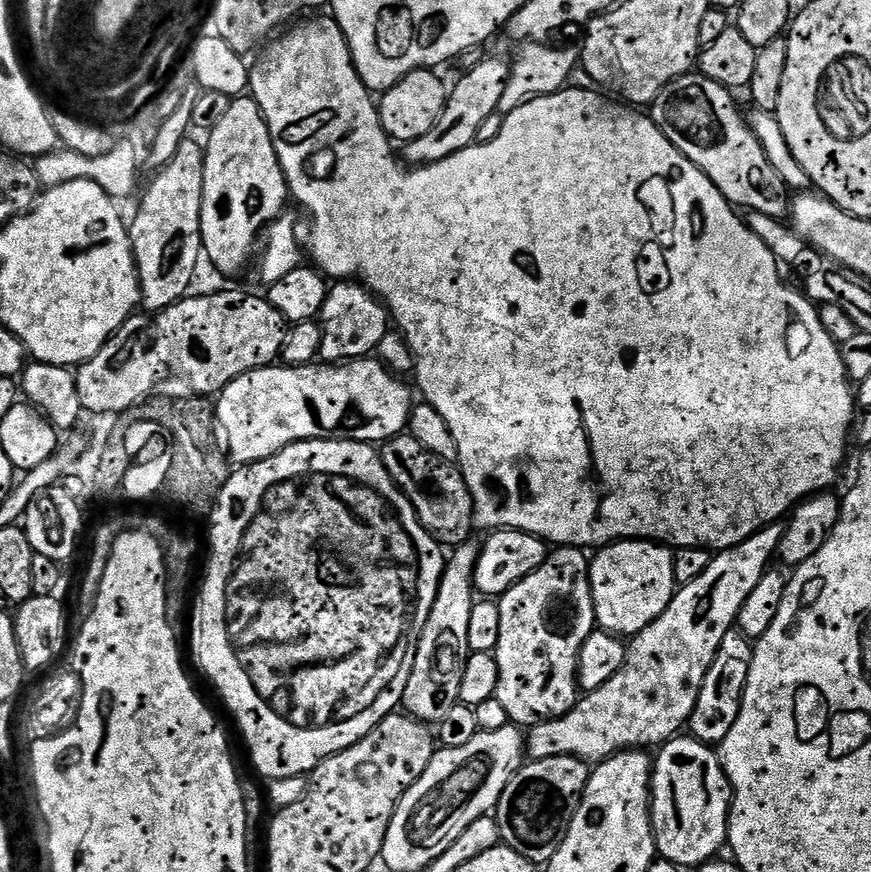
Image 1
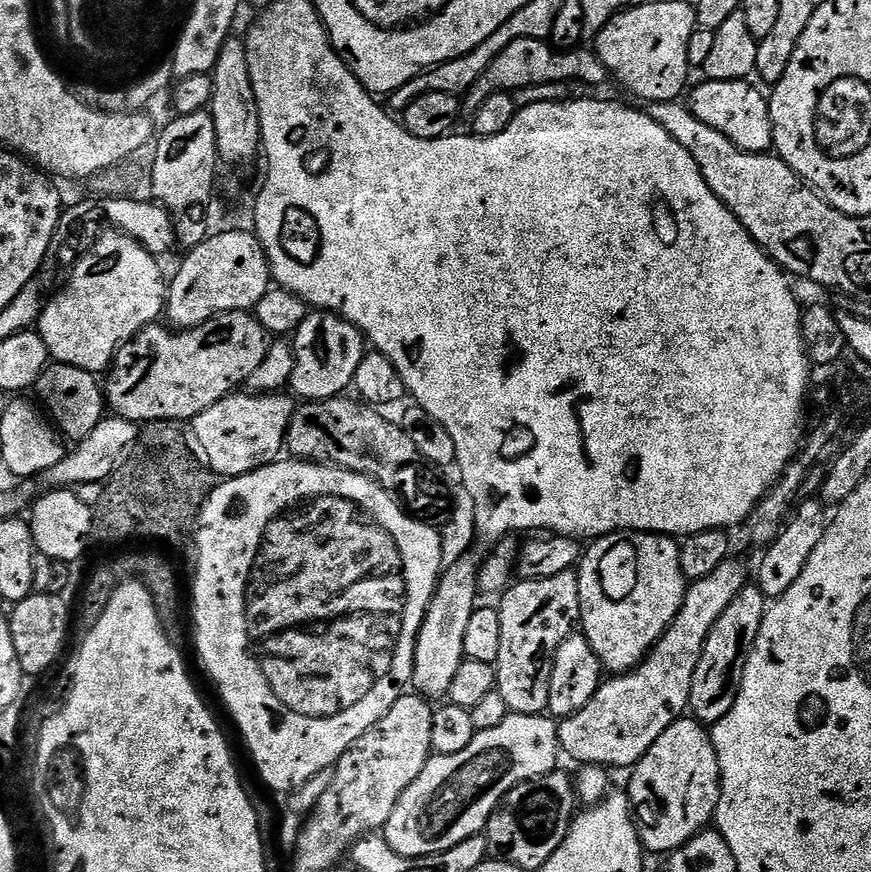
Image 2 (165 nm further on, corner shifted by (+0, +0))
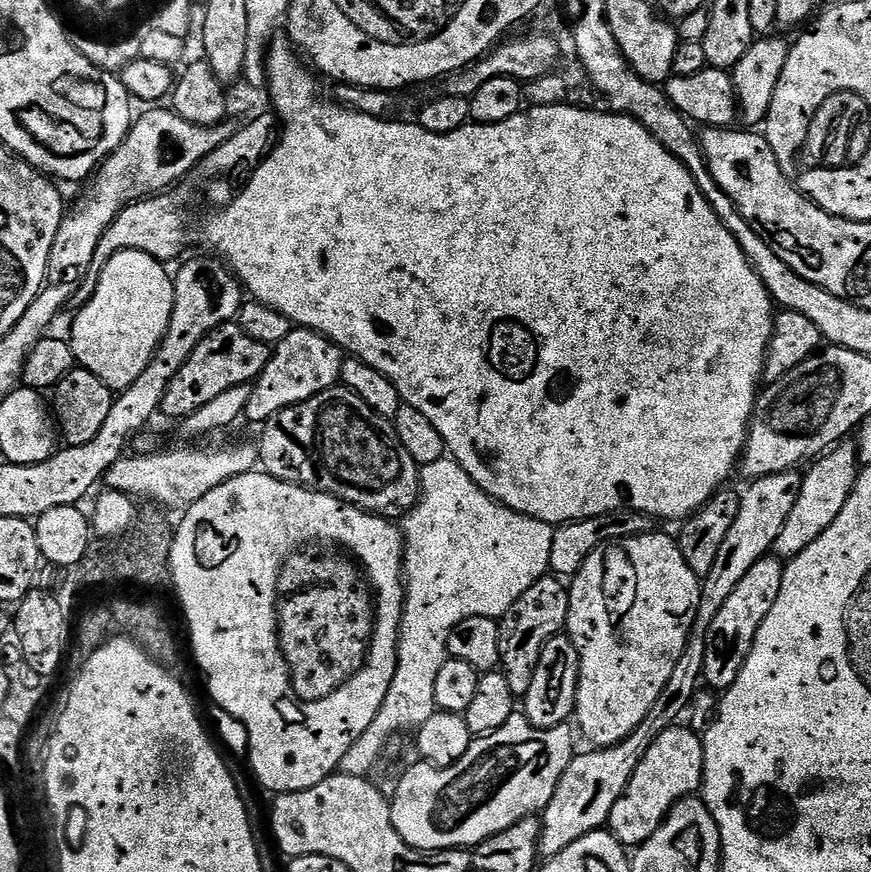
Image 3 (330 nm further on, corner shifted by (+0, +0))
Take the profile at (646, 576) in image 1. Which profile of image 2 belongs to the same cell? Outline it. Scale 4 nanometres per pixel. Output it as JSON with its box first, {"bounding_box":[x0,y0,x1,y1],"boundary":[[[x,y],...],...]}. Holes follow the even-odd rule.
{"bounding_box":[578,532,686,674],"boundary":[[[612,532],[591,541],[578,565],[580,578],[580,618],[582,635],[594,646],[601,669],[623,674],[637,668],[680,612],[686,581],[680,565],[680,544],[671,536],[655,532]]]}

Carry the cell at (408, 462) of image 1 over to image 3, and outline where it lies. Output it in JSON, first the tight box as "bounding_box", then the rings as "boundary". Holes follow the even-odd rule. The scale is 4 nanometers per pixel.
{"bounding_box":[258,386,421,522],"boundary":[[[337,386],[322,390],[322,394],[314,394],[314,398],[306,398],[306,402],[284,408],[265,420],[259,432],[258,447],[263,471],[282,482],[299,484],[316,492],[329,492],[348,504],[393,522],[407,516],[420,500],[421,465],[416,464],[406,446],[402,446],[395,423],[374,414],[374,410],[370,410],[370,406],[366,406],[366,402],[362,402],[362,398],[349,388]]]}

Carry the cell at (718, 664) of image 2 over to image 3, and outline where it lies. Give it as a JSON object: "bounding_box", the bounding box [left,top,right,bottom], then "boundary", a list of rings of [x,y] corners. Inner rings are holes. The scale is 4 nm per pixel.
{"bounding_box":[703,554,785,694],"boundary":[[[767,554],[750,567],[746,576],[742,578],[733,591],[730,598],[723,603],[721,610],[714,617],[706,638],[705,666],[703,683],[717,688],[717,693],[723,694],[738,678],[742,666],[752,649],[754,638],[758,634],[758,626],[770,614],[774,607],[774,601],[778,599],[778,590],[782,590],[782,574],[785,561],[775,555]]]}

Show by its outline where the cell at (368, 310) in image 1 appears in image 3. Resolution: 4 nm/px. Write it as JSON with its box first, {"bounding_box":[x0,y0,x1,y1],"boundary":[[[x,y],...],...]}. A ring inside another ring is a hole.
{"bounding_box":[244,327,345,426],"boundary":[[[293,327],[292,332],[271,349],[266,366],[252,384],[244,416],[260,426],[282,409],[306,402],[306,398],[314,398],[314,394],[322,394],[322,390],[337,387],[345,359],[345,353],[333,340],[309,328]]]}

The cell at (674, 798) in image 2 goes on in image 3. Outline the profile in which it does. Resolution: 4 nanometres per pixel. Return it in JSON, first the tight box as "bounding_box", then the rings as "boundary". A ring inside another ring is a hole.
{"bounding_box":[607,724,704,848],"boundary":[[[675,724],[662,731],[640,760],[624,792],[616,800],[607,820],[607,827],[612,836],[626,848],[637,848],[649,840],[650,835],[668,816],[677,801],[695,795],[703,785],[704,779],[704,743],[699,733],[694,733],[682,724]]]}

